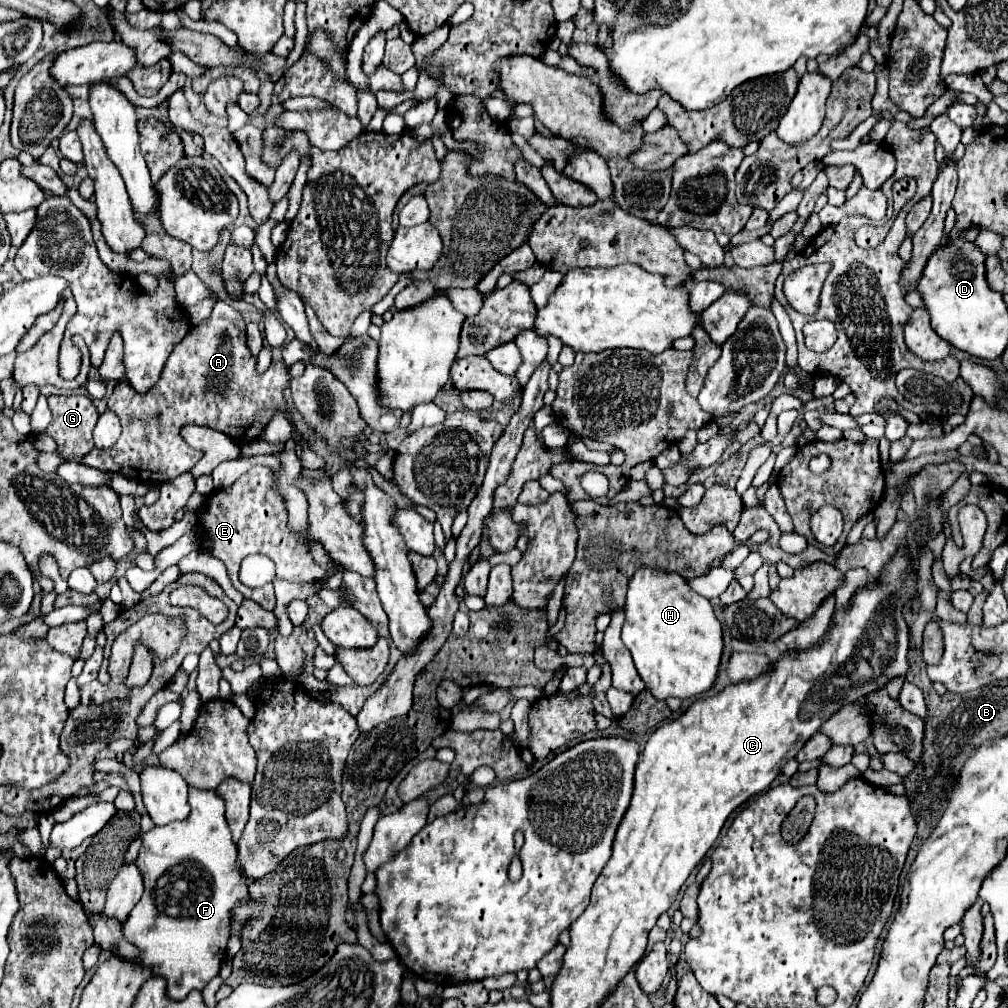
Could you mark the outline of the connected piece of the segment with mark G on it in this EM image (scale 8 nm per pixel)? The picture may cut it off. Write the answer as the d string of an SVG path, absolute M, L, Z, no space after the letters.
M48 396L52 422L46 430L58 444L66 460L80 462L92 448L92 430L98 422L98 410L88 396Z

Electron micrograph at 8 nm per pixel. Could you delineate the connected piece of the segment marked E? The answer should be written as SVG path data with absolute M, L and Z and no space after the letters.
M256 466L256 468L248 470L230 488L214 490L210 494L210 498L206 500L206 508L204 508L202 546L212 556L216 556L218 560L222 560L226 564L232 584L236 586L236 590L240 590L244 594L244 598L250 598L268 610L274 608L272 582L268 582L260 588L250 588L238 580L238 570L246 556L250 556L250 554L268 556L276 564L276 578L282 578L282 580L322 582L326 576L324 570L310 558L306 546L290 534L286 524L288 524L288 516L286 516L284 502L280 498L280 490L274 484L270 468L264 468L264 466Z

